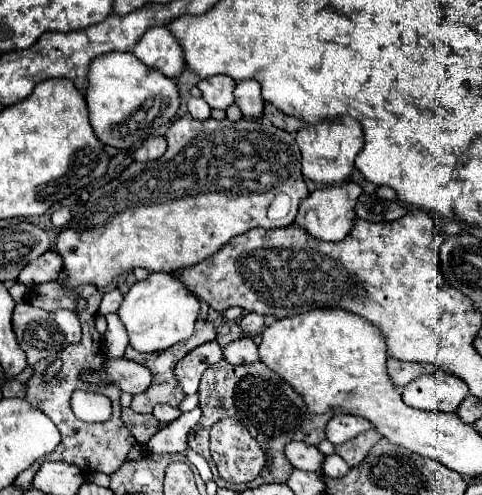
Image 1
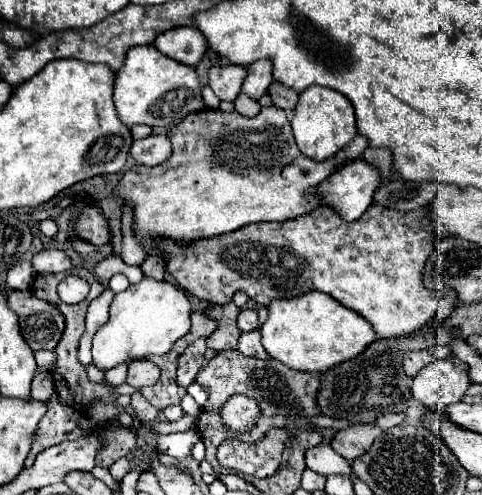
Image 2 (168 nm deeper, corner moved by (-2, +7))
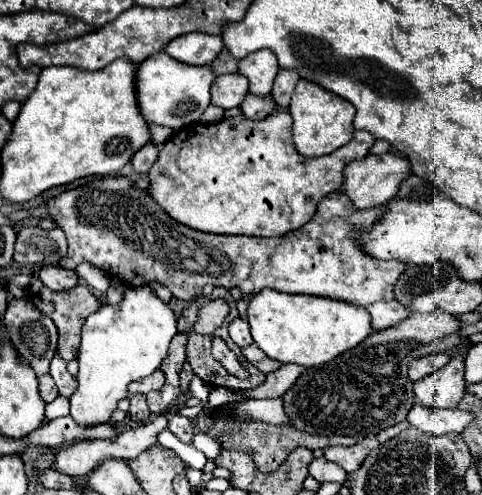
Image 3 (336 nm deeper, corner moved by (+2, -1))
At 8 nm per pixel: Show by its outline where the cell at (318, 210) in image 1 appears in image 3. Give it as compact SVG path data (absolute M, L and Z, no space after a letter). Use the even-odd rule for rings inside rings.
M387 152L381 156L369 154L359 162L351 162L345 168L345 184L343 184L343 192L353 200L353 204L357 208L375 208L379 204L389 202L397 192L401 182L411 174L411 166L409 160L405 156Z

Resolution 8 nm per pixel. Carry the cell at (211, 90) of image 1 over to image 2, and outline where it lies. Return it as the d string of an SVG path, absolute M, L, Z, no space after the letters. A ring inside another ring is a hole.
M213 66L209 68L209 86L219 100L233 102L241 92L241 84L247 76L247 70L241 66Z

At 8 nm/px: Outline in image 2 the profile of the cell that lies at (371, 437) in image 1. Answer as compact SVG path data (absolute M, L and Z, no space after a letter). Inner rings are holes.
M351 424L349 428L341 430L335 434L331 446L345 458L345 460L355 460L359 456L363 456L373 440L377 436L381 436L381 428L375 426L375 424Z

